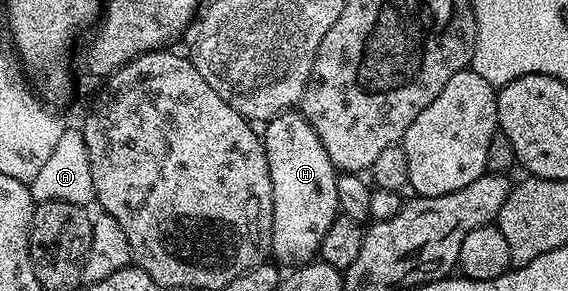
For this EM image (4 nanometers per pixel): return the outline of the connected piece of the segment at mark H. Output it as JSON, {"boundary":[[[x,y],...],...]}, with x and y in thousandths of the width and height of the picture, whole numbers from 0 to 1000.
{"boundary":[[[507,385],[479,405],[461,436],[460,471],[481,646],[477,873],[491,883],[493,904],[539,907],[560,876],[579,770],[599,732],[600,625],[590,615],[592,577],[532,388]]]}

